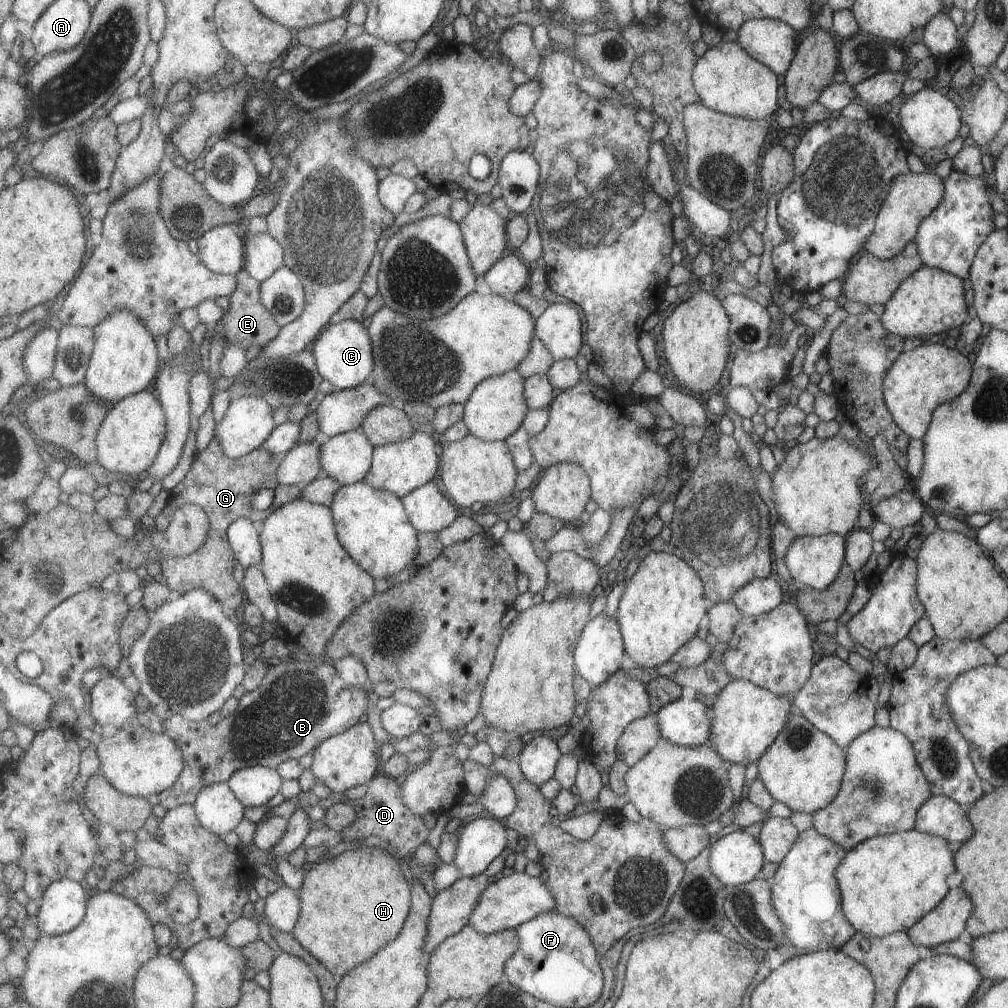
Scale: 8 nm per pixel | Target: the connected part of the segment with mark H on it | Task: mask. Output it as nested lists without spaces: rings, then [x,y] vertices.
[[[358,847],[315,863],[300,897],[302,913],[293,934],[341,979],[398,936],[409,916],[411,889],[393,855],[381,847]]]

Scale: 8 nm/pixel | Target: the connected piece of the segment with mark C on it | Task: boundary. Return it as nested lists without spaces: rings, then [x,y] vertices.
[[[349,319],[330,324],[316,340],[312,352],[318,360],[319,372],[339,390],[352,389],[363,384],[371,376],[371,369],[374,368],[371,333],[369,327],[360,320]]]

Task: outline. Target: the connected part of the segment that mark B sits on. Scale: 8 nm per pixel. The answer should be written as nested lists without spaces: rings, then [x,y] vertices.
[[[282,658],[280,663],[271,666],[270,673],[255,690],[243,695],[238,709],[232,715],[221,718],[216,725],[209,724],[209,720],[192,721],[179,713],[164,720],[166,733],[178,742],[186,754],[186,769],[171,788],[158,794],[159,804],[166,809],[194,805],[203,789],[215,783],[229,782],[238,770],[257,765],[277,769],[286,760],[301,758],[314,751],[317,744],[319,746],[329,737],[340,735],[359,724],[361,716],[369,712],[369,701],[365,688],[349,684],[331,661],[315,666],[307,661]]]

